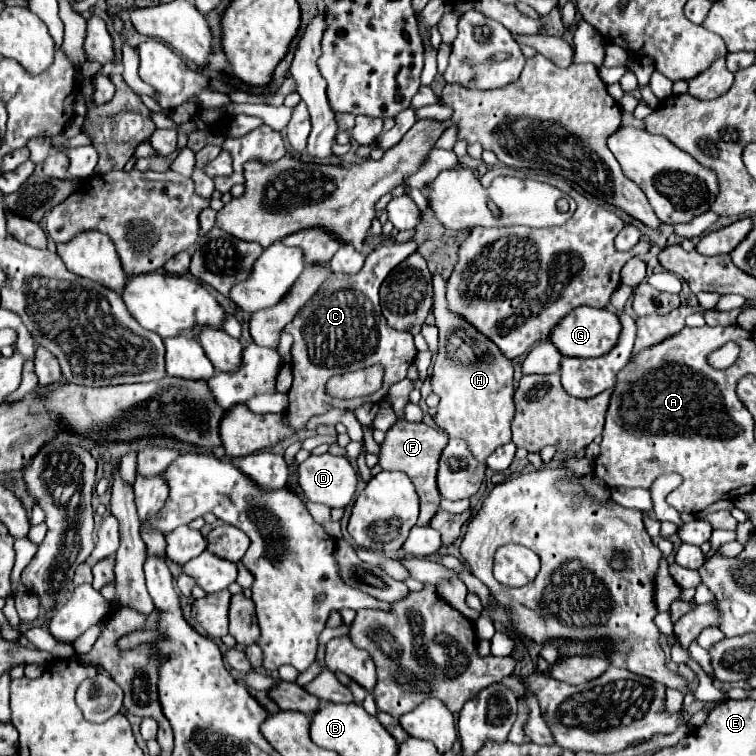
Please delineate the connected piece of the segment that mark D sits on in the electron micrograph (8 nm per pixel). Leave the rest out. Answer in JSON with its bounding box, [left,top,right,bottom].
[299,455,357,507]

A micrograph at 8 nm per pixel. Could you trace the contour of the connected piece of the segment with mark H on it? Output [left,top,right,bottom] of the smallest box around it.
[431,273,515,463]

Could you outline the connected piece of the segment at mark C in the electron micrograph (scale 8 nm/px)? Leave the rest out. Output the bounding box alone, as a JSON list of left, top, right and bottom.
[285,241,417,431]

